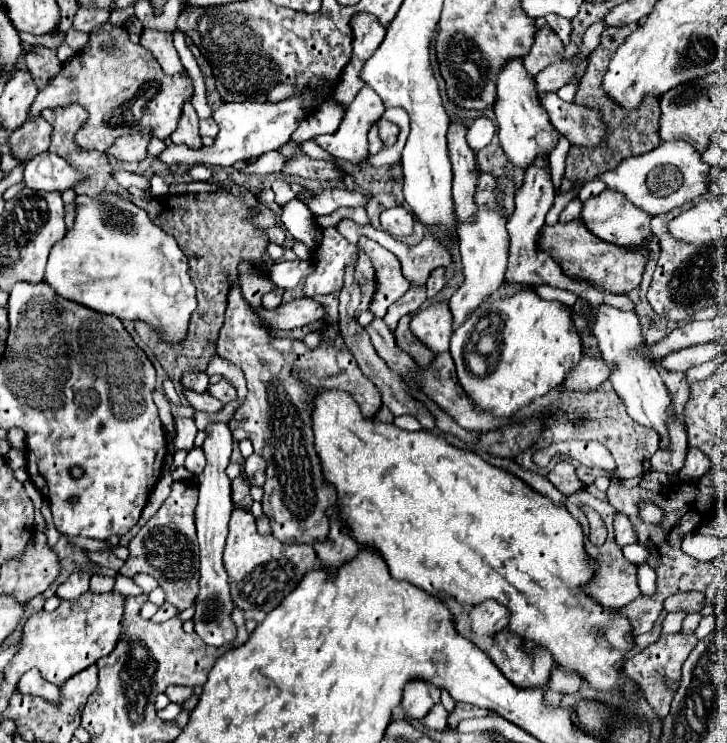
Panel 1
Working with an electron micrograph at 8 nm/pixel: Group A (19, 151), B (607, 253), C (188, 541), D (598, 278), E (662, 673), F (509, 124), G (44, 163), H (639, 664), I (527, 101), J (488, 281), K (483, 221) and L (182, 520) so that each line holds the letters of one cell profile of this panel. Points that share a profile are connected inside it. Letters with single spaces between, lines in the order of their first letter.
A
B D
C L
E H
F I
G
J K

